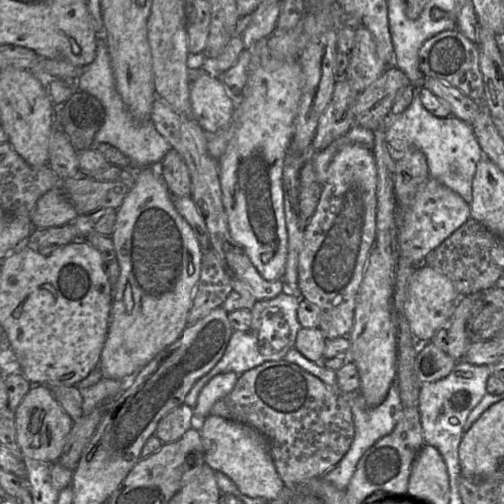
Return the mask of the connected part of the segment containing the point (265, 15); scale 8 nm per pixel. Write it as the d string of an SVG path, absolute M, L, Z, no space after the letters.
M282 1L261 4L252 14L252 19L243 33L245 49L252 49L259 41L265 41L276 30Z

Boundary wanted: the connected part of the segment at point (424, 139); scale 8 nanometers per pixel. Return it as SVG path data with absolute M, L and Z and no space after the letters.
M414 89L414 96L408 108L400 114L389 113L384 119L385 140L389 148L389 154L395 161L401 157L408 148L414 146L420 149L426 156L429 176L438 180L443 185L459 194L469 205L472 202L472 182L477 164L483 158L481 148L473 132L472 126L456 117L438 118L426 110L419 97L419 90Z

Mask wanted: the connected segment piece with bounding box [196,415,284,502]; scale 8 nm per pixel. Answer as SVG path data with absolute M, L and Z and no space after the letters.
M208 415L201 422L196 420L205 448L205 462L215 472L227 475L241 493L251 498L262 497L268 502L276 499L284 487L267 438L255 428L220 416Z

